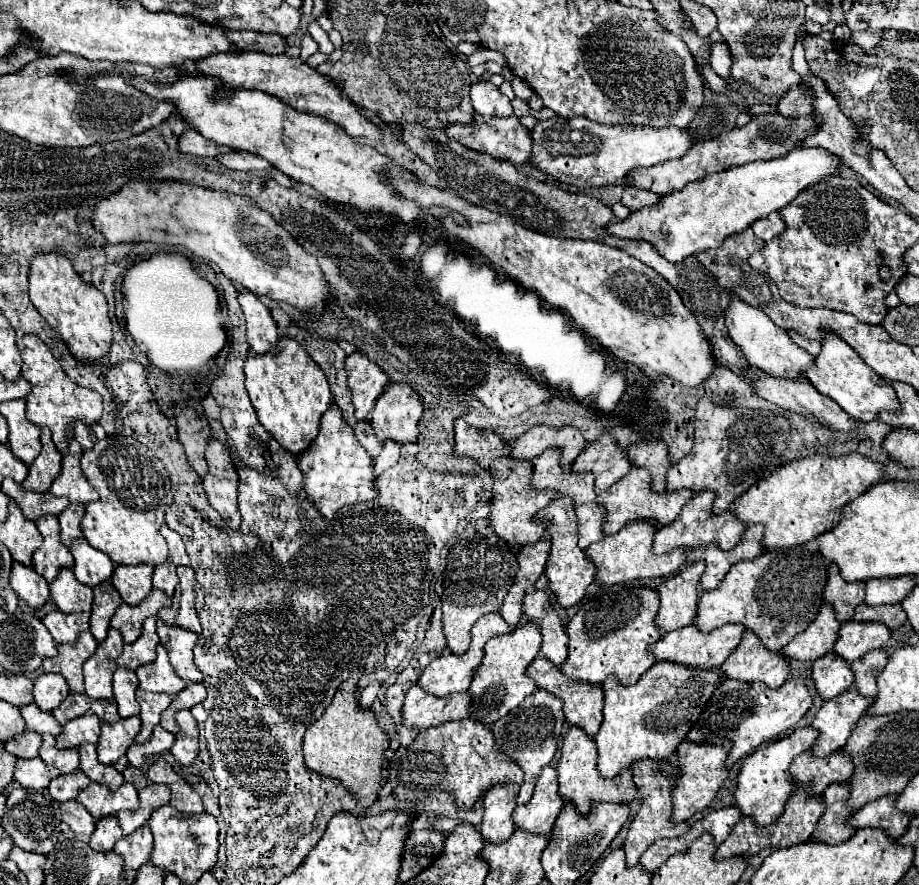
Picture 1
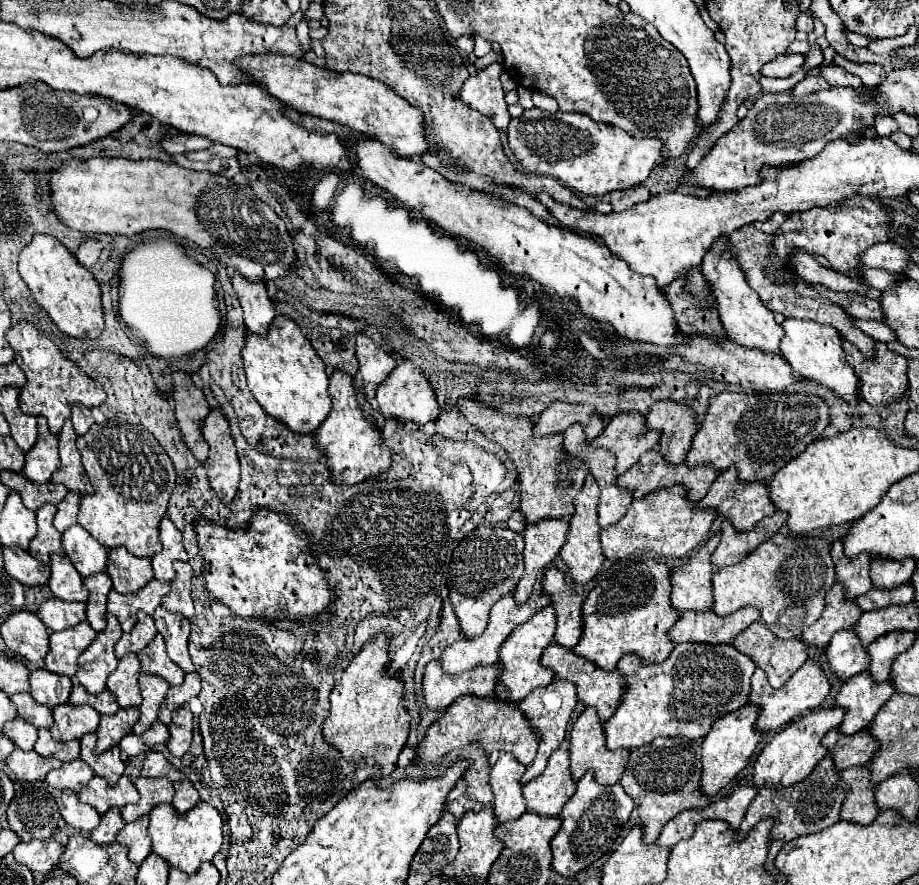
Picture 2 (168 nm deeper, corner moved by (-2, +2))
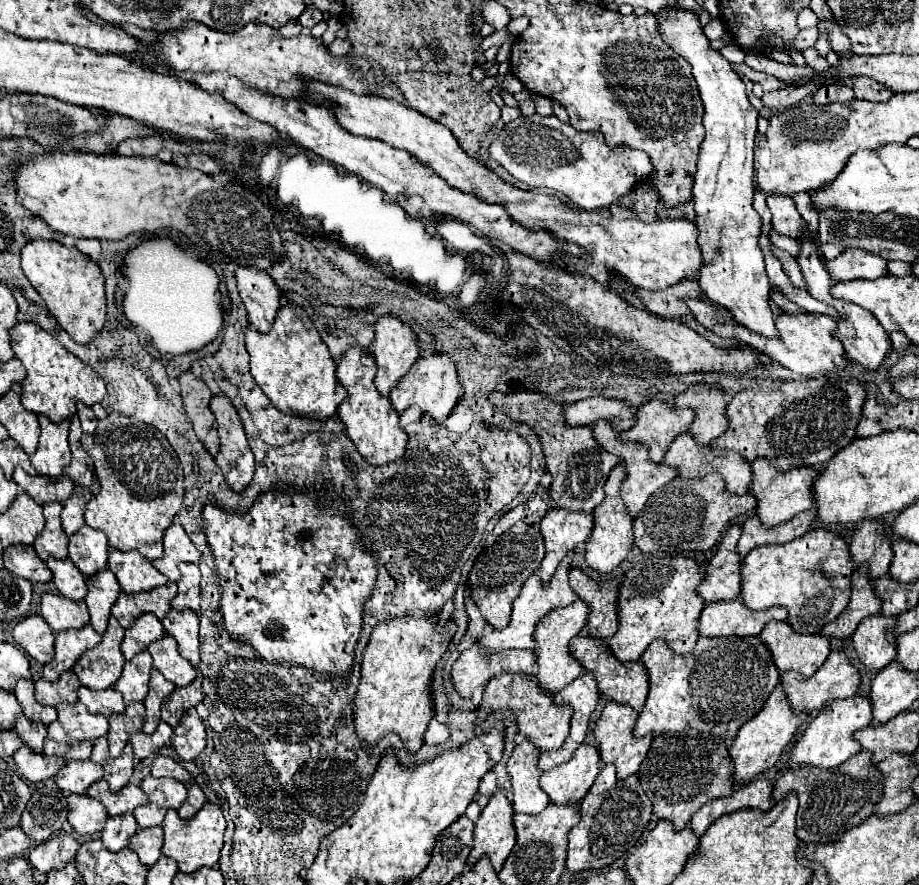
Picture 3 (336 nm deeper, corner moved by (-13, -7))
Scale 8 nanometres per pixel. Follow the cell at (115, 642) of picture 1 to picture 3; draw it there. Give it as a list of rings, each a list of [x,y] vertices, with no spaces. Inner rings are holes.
[[[114,616],[108,620],[108,628],[102,634],[102,642],[90,650],[86,650],[74,664],[72,672],[80,678],[86,688],[106,690],[110,688],[124,668],[124,656],[120,652],[120,642],[124,636],[124,628],[118,624]]]

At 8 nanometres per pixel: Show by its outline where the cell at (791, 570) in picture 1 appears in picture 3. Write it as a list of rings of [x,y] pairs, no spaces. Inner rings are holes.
[[[810,530],[806,536],[800,536],[788,544],[754,548],[754,552],[750,552],[742,560],[742,598],[744,604],[752,610],[784,606],[788,608],[790,614],[788,622],[792,624],[792,628],[796,628],[796,632],[816,634],[848,606],[852,590],[850,582],[852,574],[854,574],[854,562],[844,538],[830,530]]]

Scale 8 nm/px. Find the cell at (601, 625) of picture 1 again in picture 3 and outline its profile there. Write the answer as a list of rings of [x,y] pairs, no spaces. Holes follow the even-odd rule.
[[[660,552],[638,560],[622,578],[618,598],[620,628],[610,638],[610,650],[614,656],[622,662],[634,662],[656,638],[664,638],[678,654],[690,652],[700,638],[698,618],[706,606],[702,596],[696,592],[702,580],[702,566],[694,558],[682,554]]]

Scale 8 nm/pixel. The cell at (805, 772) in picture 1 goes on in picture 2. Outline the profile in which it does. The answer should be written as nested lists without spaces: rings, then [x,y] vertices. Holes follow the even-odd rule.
[[[831,729],[821,739],[821,743],[829,751],[837,771],[867,765],[873,753],[877,751],[877,741],[871,737],[869,729],[863,729],[849,737],[841,735],[837,729]]]

